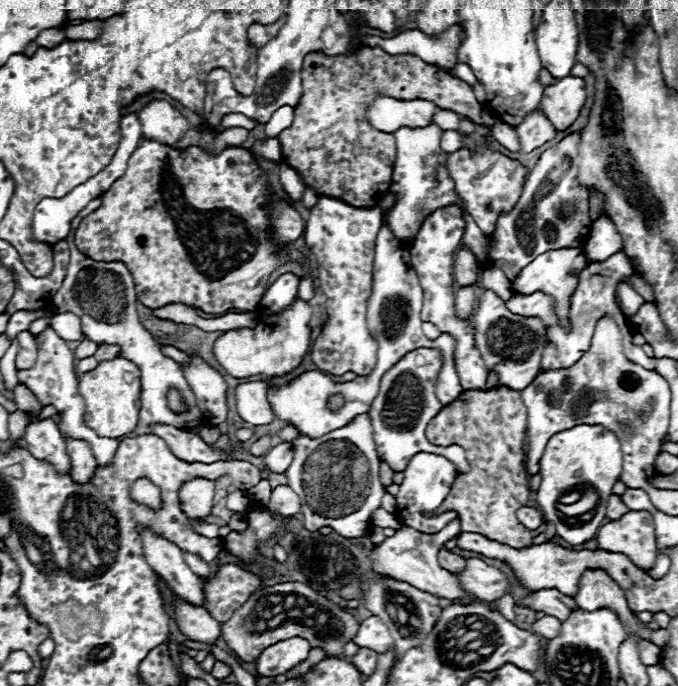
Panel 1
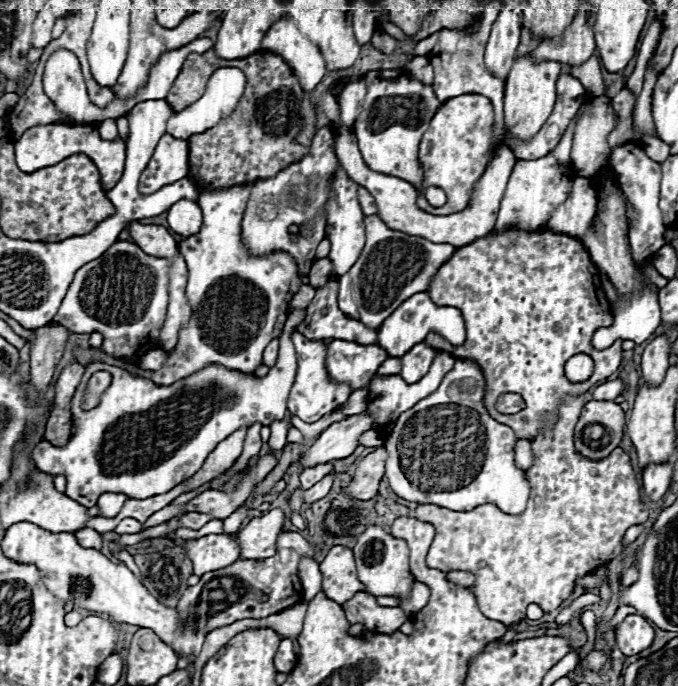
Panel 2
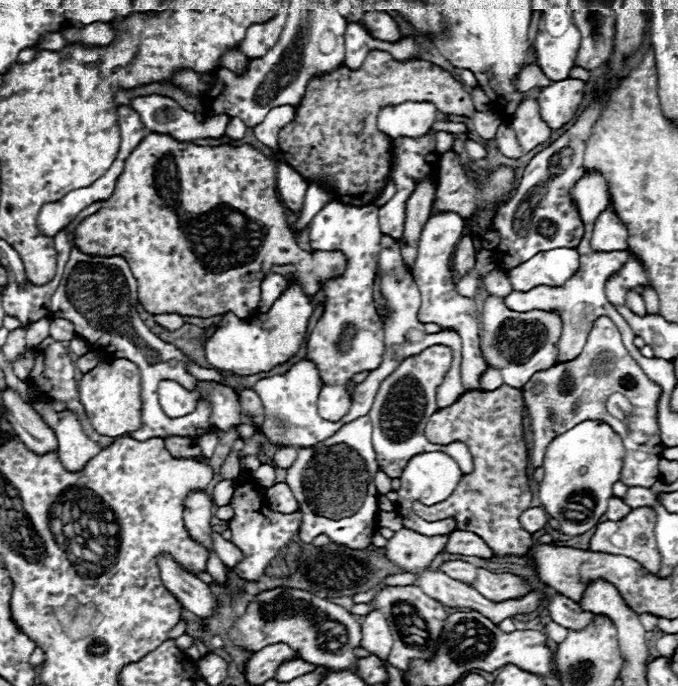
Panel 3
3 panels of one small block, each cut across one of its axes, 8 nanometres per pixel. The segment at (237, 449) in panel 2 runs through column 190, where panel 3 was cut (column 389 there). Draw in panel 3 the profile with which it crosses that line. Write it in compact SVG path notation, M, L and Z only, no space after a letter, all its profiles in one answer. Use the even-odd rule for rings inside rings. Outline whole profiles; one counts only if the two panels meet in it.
M382 470L376 472L376 476L374 476L374 484L376 484L376 488L378 488L380 494L388 494L388 492L392 490L390 482L392 482L392 478L390 478L386 472L382 472Z

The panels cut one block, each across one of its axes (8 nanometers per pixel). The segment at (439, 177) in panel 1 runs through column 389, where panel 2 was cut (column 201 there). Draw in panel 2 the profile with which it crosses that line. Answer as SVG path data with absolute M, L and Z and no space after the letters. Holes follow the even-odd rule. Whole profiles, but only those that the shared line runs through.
M178 200L168 210L168 224L170 230L180 236L192 236L198 234L202 228L202 210L192 200Z

